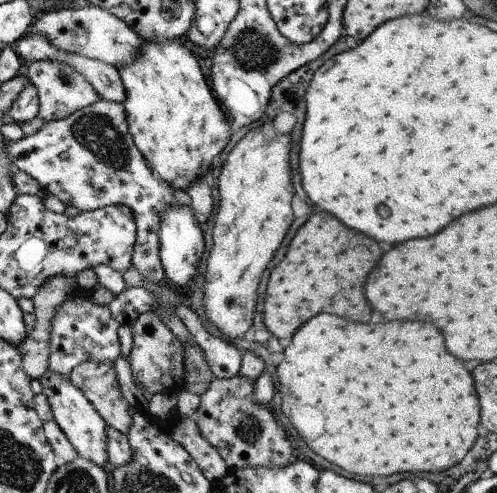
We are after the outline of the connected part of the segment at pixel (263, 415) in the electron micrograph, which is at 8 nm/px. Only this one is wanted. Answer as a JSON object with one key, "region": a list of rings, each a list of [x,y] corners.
{"region":[[[240,374],[232,378],[214,377],[209,390],[201,395],[200,408],[197,408],[194,414],[196,424],[200,424],[200,432],[203,433],[204,438],[218,450],[231,469],[235,467],[286,468],[288,464],[297,461],[292,458],[290,440],[284,428],[277,424],[271,406],[254,402],[252,398],[254,392],[256,392],[256,380],[246,380]]]}

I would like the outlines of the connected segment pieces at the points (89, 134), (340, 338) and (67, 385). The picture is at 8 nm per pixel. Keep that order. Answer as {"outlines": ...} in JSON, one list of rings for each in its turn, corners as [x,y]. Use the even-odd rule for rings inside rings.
{"outlines":[[[[100,99],[67,118],[46,121],[44,126],[32,136],[25,135],[22,140],[16,142],[6,139],[5,148],[12,170],[23,171],[35,179],[46,192],[47,198],[58,207],[73,206],[81,211],[96,211],[109,205],[129,207],[138,224],[132,266],[140,272],[146,282],[159,283],[167,276],[162,258],[159,256],[159,224],[162,223],[163,214],[167,209],[173,203],[179,202],[171,186],[151,170],[135,145],[127,124],[127,112],[122,103]]],[[[320,313],[303,324],[283,350],[284,359],[277,366],[278,390],[282,394],[280,410],[298,430],[300,438],[324,460],[340,466],[342,470],[356,476],[390,476],[390,474],[418,474],[418,472],[442,472],[452,464],[460,462],[472,447],[478,436],[478,396],[474,390],[474,380],[460,360],[450,356],[444,348],[444,338],[434,324],[424,322],[382,322],[382,324],[354,324],[344,318]]],[[[50,370],[39,381],[43,393],[48,398],[48,404],[52,408],[53,420],[63,429],[68,440],[75,445],[76,452],[82,458],[90,460],[92,464],[100,464],[101,466],[104,462],[108,462],[107,422],[100,416],[99,412],[96,412],[87,395],[80,392],[80,388],[76,388],[76,384],[72,384],[70,376],[62,376],[62,374],[56,374]]]]}

